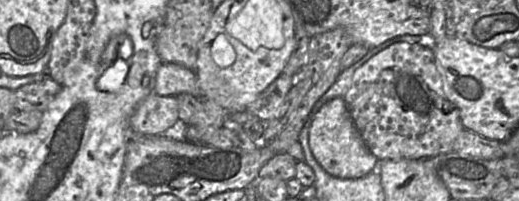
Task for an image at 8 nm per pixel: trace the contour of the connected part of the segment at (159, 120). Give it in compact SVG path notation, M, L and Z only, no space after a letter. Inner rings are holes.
M153 92L140 102L129 120L129 126L144 135L161 135L178 120L177 97Z

